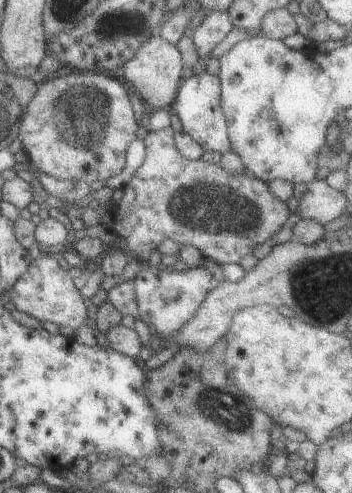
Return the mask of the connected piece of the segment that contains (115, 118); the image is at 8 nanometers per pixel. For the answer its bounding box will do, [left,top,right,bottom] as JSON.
[16,71,137,185]

